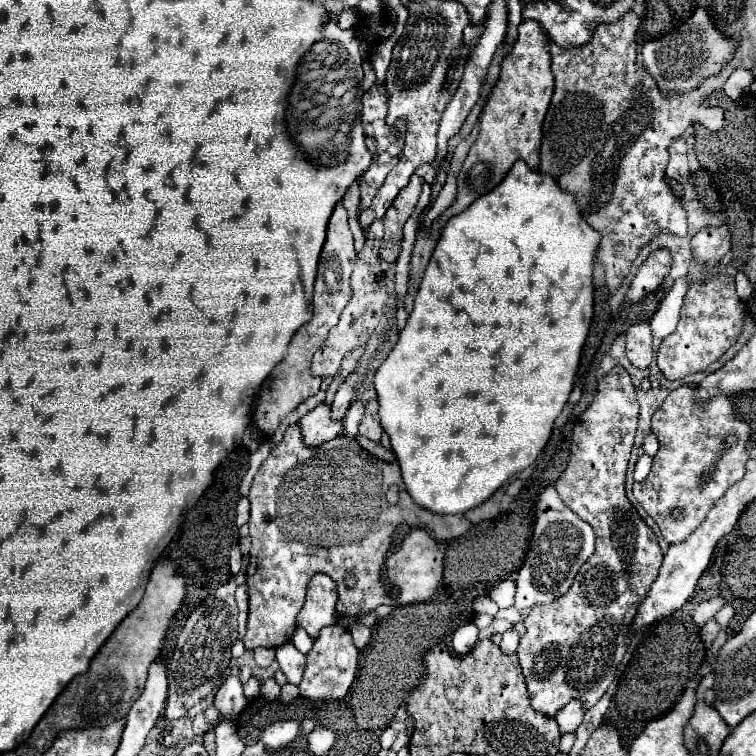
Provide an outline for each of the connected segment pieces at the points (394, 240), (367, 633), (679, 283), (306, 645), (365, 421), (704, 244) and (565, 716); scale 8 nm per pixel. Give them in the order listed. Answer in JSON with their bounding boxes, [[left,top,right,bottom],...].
[[380,176,422,262],[348,622,372,650],[650,276,690,340],[294,628,310,654],[360,400,382,442],[692,224,730,264],[556,700,584,734]]

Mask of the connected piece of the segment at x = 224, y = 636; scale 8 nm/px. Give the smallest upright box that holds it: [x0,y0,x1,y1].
[164,572,246,720]

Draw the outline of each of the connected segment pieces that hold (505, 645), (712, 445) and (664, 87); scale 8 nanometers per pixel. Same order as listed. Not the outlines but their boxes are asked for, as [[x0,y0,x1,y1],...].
[[500,630,520,654],[634,386,750,544],[642,8,738,94]]

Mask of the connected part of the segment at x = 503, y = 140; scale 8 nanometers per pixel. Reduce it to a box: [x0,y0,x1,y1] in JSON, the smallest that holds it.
[406,20,554,312]

